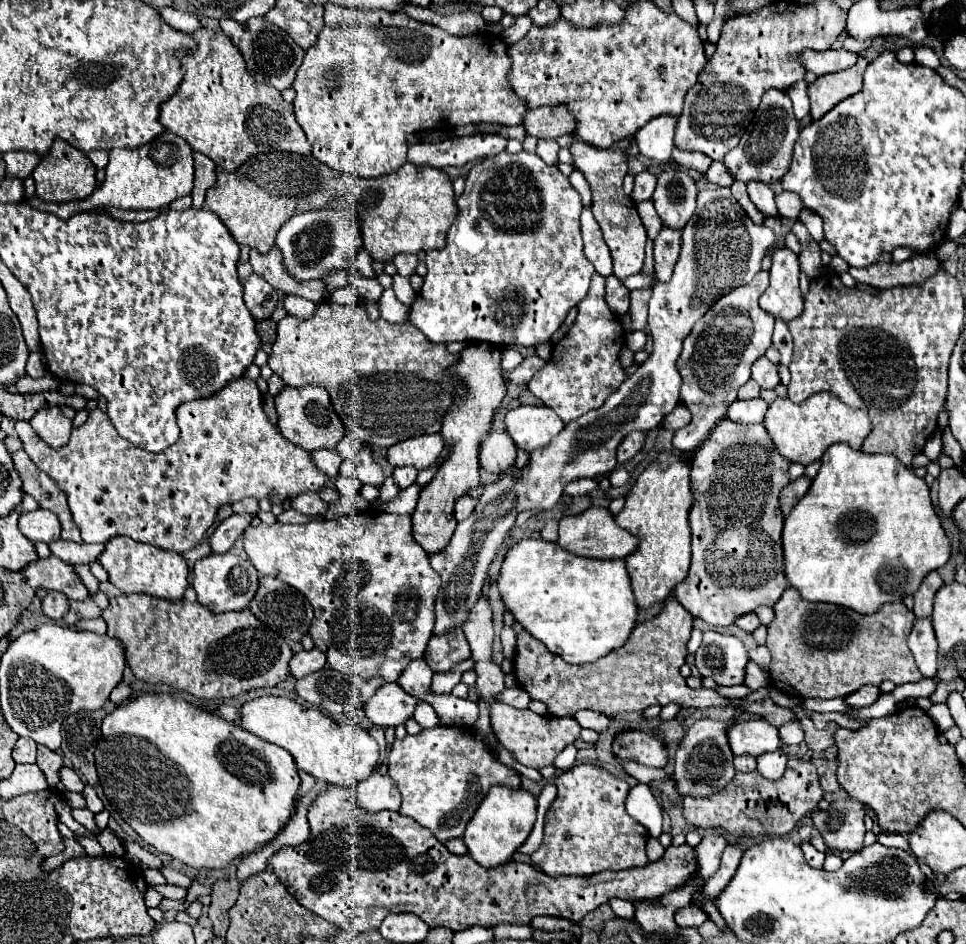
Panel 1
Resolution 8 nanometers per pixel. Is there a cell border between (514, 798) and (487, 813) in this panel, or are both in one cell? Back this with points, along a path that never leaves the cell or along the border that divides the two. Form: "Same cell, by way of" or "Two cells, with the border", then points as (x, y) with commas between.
Same cell, by way of (492, 813)

